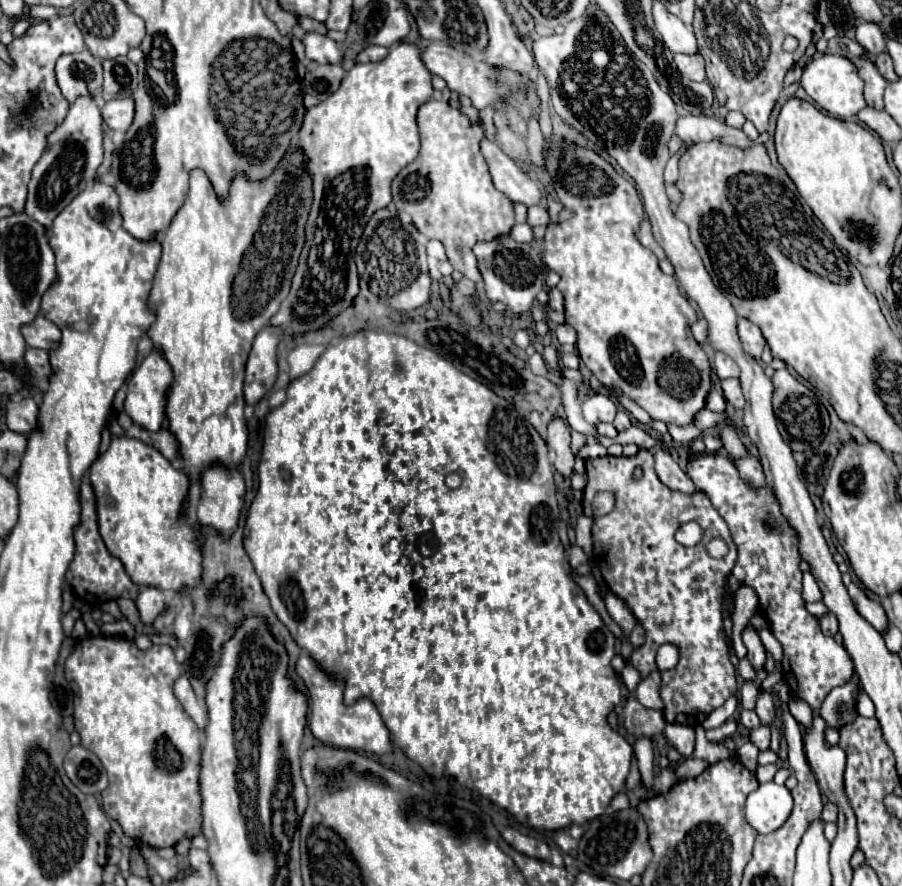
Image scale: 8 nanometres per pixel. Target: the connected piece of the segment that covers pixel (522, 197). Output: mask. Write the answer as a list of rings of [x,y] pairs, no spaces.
[[[482,139],[480,151],[490,167],[490,175],[498,191],[502,191],[514,203],[524,203],[528,207],[540,203],[540,185],[528,173],[518,169],[518,165],[498,145]]]

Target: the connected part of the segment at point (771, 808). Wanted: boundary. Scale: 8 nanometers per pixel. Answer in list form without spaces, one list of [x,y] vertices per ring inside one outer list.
[[[774,781],[762,783],[746,799],[746,819],[758,833],[772,833],[784,825],[792,811],[792,795]]]

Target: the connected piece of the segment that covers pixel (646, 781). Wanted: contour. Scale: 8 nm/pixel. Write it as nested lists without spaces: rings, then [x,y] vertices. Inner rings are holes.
[[[642,737],[642,739],[636,739],[636,759],[638,759],[638,769],[640,769],[640,775],[642,775],[642,785],[646,789],[652,789],[652,781],[654,781],[654,771],[652,771],[652,743],[650,739]]]

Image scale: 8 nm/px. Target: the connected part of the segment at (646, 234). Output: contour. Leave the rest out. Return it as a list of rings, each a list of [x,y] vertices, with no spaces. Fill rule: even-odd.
[[[646,219],[640,223],[638,241],[640,241],[644,247],[648,247],[650,251],[654,251],[654,253],[662,253],[662,251],[660,251],[660,247],[658,247],[658,243],[654,241],[654,235],[652,235],[652,227],[650,227],[650,223],[648,223]]]

